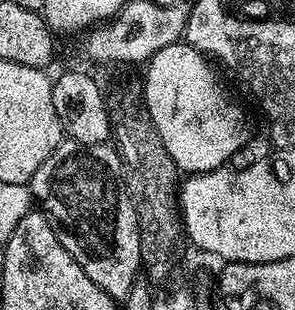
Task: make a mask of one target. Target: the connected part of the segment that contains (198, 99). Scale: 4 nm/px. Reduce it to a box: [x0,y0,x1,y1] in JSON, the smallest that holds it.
[144,41,247,173]

